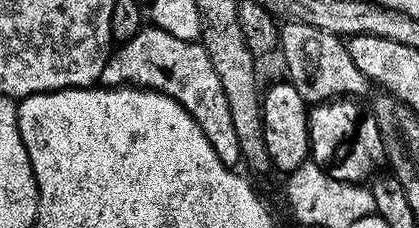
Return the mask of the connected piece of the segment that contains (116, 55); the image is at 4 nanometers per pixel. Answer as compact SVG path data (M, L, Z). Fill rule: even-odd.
M151 25L145 26L130 41L119 44L109 54L108 64L102 69L99 82L109 87L142 87L161 91L178 101L195 119L196 124L204 130L204 136L218 153L218 157L226 166L235 168L242 156L238 149L238 133L234 129L234 117L230 117L230 101L226 101L226 93L222 89L222 81L218 81L218 73L214 73L214 65L206 53L203 42L174 37L162 29Z

